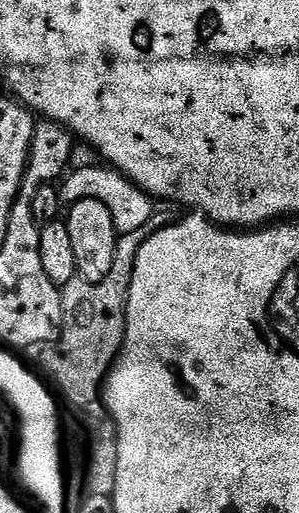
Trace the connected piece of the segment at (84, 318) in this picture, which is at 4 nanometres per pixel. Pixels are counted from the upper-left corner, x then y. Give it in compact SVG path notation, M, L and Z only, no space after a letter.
M170 207L159 208L151 215L151 218L144 224L144 227L119 236L114 258L112 259L112 271L108 271L108 275L104 275L104 279L100 279L100 283L88 283L77 276L73 277L67 285L61 286L62 331L60 334L60 346L62 345L62 349L54 349L58 347L39 348L37 350L37 368L51 376L53 382L57 382L60 387L60 395L63 396L67 406L76 412L88 411L89 407L93 406L98 393L97 387L99 387L100 379L104 379L105 372L113 364L119 349L122 348L122 341L126 337L126 300L130 294L132 271L136 267L136 255L140 251L140 247L144 247L144 243L153 233L174 224L176 214L173 211L175 212Z

